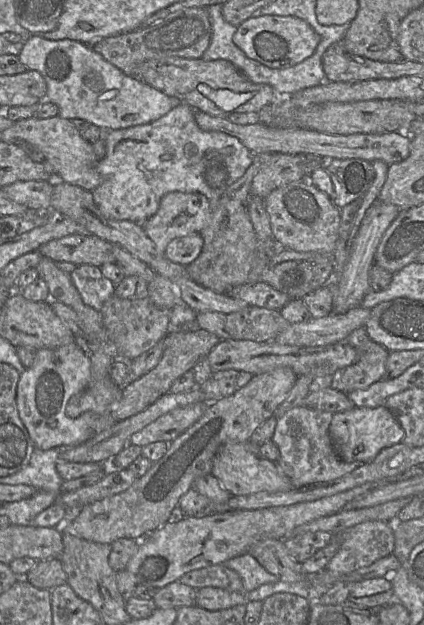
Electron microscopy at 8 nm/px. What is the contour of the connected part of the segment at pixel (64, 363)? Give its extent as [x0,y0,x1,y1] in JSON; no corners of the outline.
[16,340,94,450]

